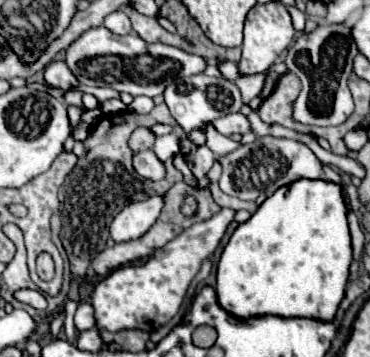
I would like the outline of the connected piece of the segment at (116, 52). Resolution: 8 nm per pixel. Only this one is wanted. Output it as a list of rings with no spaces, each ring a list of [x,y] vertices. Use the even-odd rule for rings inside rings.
[[[98,26],[84,32],[78,40],[74,40],[66,50],[66,60],[72,74],[78,78],[80,84],[86,86],[100,86],[100,88],[114,88],[118,92],[128,92],[132,96],[158,96],[174,78],[200,74],[206,70],[206,60],[198,54],[188,54],[180,48],[166,46],[166,44],[148,44],[138,34],[128,36],[114,36],[108,28]],[[132,60],[134,68],[126,68],[126,62]]]

